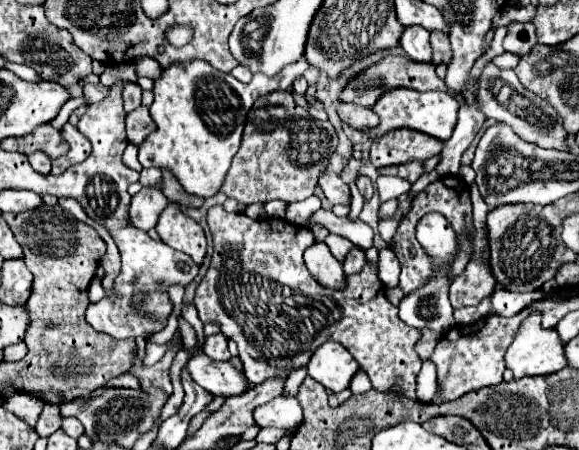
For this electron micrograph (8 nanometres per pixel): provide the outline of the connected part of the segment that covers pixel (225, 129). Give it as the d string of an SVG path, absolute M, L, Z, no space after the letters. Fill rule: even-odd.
M202 59L164 67L152 87L154 101L150 105L150 117L156 129L138 147L142 167L166 167L188 193L212 197L218 193L222 179L226 177L232 155L238 151L244 121L254 101L274 89L290 89L294 79L306 69L306 59L300 59L298 63L284 67L274 79L254 75L250 83L242 83ZM200 111L204 111L204 119Z

